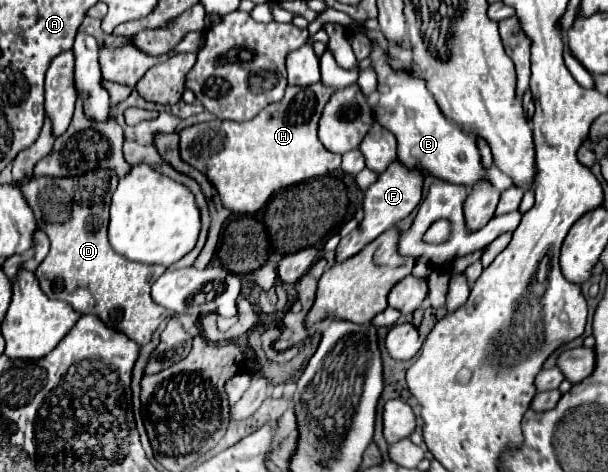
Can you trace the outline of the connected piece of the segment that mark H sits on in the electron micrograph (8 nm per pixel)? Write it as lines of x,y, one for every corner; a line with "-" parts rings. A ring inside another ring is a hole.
321,82
311,84
307,88
301,86
287,86
285,96
277,104
265,106
253,120
249,122
229,122
229,120
213,120
195,126
187,126
179,132
179,154
181,160
189,166
197,168
201,174
209,176
209,182
219,192
221,204
231,212
239,214
253,214
257,212
273,192
299,184
303,180
323,176
325,172
333,172
341,164
341,156
331,154
317,138
317,122
323,112
325,102
333,94
331,88
325,88

